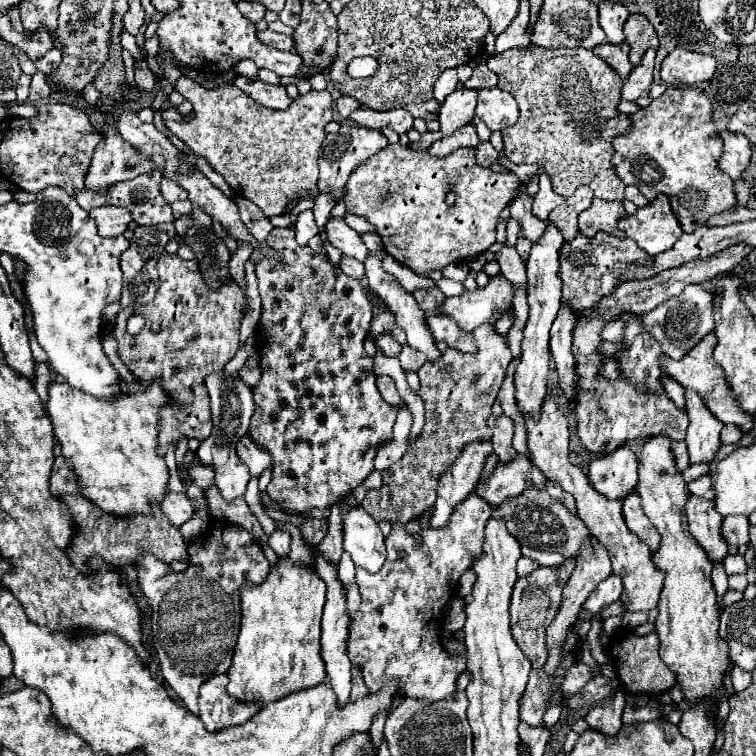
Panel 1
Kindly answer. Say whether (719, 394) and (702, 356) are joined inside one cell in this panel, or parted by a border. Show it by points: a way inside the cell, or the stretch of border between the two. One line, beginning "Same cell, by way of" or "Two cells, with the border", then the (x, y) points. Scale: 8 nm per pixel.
Same cell, by way of (719, 388)

